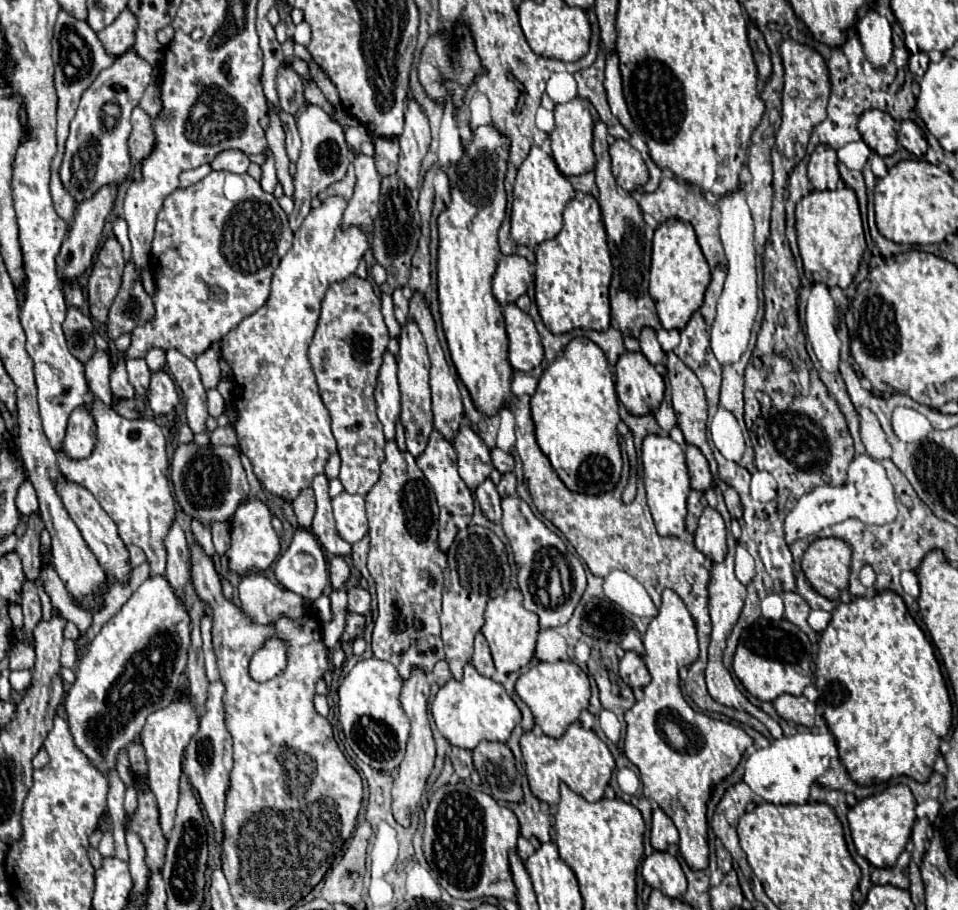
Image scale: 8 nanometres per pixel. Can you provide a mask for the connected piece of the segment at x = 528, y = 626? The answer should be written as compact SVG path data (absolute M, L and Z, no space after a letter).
M507 588L503 596L495 596L485 606L485 624L481 628L483 636L489 642L491 656L495 660L495 668L501 674L517 672L529 664L535 652L535 640L539 636L539 618L523 608L523 596L517 588Z

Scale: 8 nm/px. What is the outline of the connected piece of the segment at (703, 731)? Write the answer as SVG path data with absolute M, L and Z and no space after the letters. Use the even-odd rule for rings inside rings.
M673 590L663 592L661 612L651 620L645 636L645 664L651 674L651 682L643 690L643 700L639 700L631 710L625 712L625 756L639 768L641 782L643 782L643 796L657 802L657 806L673 820L679 830L679 852L691 870L705 870L709 864L709 848L707 848L707 800L711 796L711 788L715 782L723 780L733 772L739 764L743 752L753 744L753 740L737 726L713 720L703 712L695 712L681 694L679 688L679 668L689 666L699 656L695 622L681 602L681 598ZM665 722L673 722L685 734L685 744L673 744L665 734Z

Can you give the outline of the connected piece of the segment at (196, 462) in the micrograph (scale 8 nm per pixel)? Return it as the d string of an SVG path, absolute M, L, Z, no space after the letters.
M195 442L179 444L171 460L171 482L175 500L183 512L207 528L215 522L229 522L249 492L239 452L233 446L197 446Z

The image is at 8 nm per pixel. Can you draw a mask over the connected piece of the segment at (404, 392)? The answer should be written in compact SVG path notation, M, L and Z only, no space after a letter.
M407 320L403 332L399 336L399 388L401 388L401 424L405 428L407 452L419 458L427 446L429 434L433 430L433 414L431 414L431 390L429 390L429 358L427 348L423 346L423 336L415 322Z

